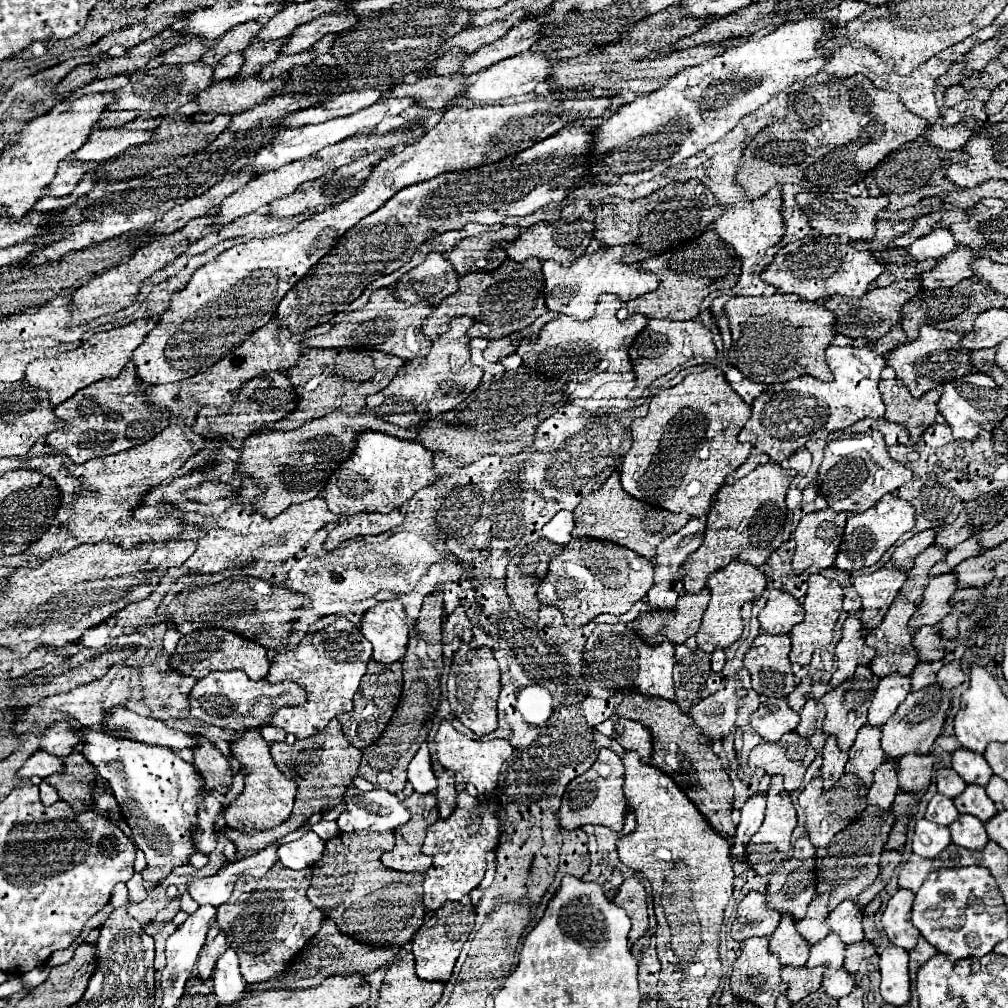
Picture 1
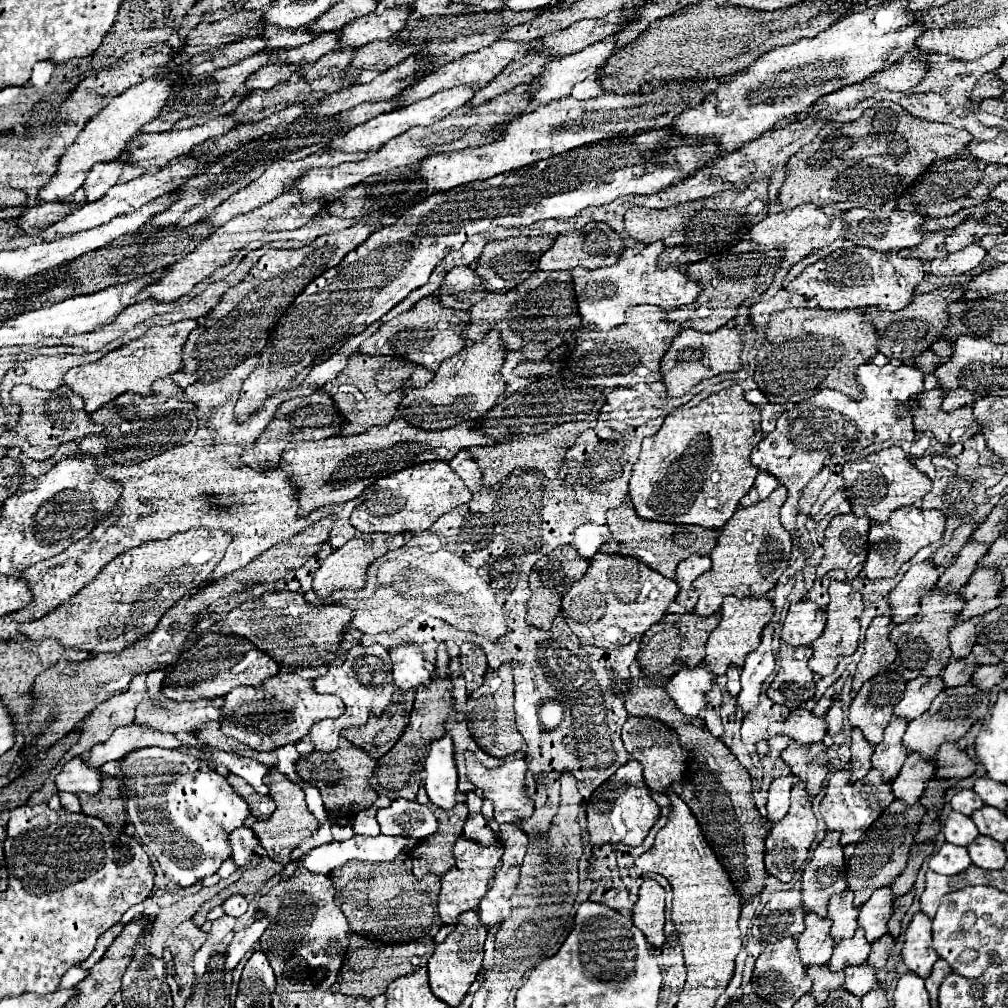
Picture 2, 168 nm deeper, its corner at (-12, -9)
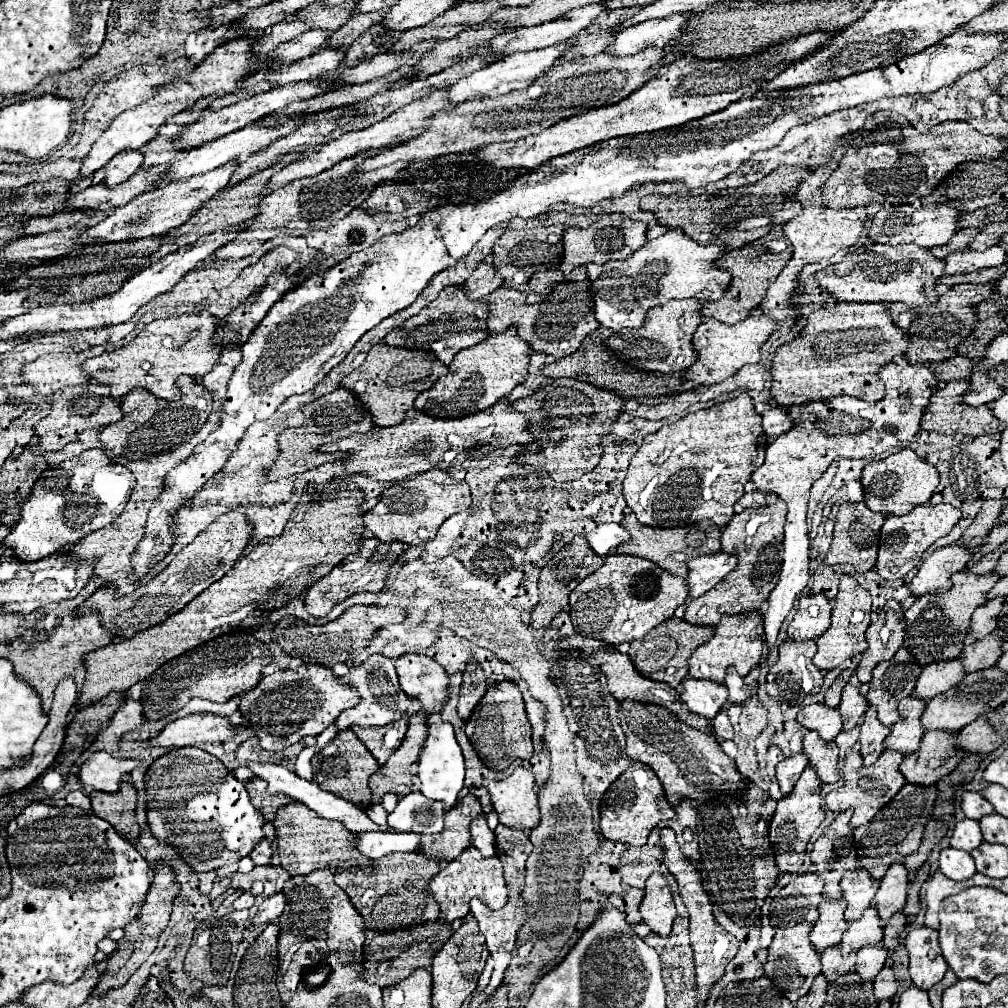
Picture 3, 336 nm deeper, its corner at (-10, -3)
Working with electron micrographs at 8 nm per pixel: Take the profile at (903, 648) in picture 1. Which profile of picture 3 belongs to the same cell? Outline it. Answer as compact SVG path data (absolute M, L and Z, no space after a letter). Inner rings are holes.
M956 573L952 577L954 585L948 591L942 593L930 593L924 597L918 597L914 605L906 611L906 639L904 647L918 659L920 665L928 663L940 663L940 661L950 661L958 659L968 635L968 625L970 617L976 607L984 605L986 593L998 583L998 575L988 573L988 575L976 575L976 573Z

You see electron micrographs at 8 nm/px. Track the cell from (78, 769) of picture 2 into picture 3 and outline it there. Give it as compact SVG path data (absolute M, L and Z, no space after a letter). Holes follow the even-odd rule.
M92 753L92 757L80 769L80 781L84 791L108 791L120 789L122 777L132 773L140 765L138 759L116 759L110 753Z

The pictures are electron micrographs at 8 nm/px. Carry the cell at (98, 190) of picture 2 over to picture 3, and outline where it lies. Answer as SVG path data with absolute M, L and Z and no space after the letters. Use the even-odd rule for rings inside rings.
M120 151L118 157L112 157L110 165L106 165L106 177L104 177L104 185L108 187L116 187L120 183L124 183L126 179L130 179L130 175L136 173L136 169L142 165L144 155L140 151Z

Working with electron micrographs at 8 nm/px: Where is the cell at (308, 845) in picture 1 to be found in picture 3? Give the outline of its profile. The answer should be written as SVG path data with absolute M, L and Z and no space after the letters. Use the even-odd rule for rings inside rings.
M362 833L356 841L368 859L380 859L394 851L416 851L420 845L416 833Z

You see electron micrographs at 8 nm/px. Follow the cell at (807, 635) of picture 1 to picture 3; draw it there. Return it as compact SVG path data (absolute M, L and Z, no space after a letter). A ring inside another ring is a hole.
M842 575L840 577L840 593L834 599L834 609L832 609L832 625L830 629L816 639L818 651L814 655L814 665L822 671L830 671L838 667L842 661L846 661L852 655L864 653L868 649L868 643L864 639L866 627L870 625L870 613L872 613L872 597L870 593L852 577L852 575Z

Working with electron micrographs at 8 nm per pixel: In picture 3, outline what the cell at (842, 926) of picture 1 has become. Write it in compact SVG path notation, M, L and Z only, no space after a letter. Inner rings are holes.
M894 863L886 871L880 889L876 893L876 907L880 913L880 919L888 921L896 911L904 909L906 897L908 897L908 869L904 863Z

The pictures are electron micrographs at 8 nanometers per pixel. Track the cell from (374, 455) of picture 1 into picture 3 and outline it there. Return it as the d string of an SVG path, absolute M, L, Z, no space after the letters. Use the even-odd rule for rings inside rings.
M430 469L426 473L414 475L410 481L398 483L384 491L380 503L364 515L364 527L370 537L382 543L402 541L406 545L424 545L434 539L442 521L466 511L470 507L470 489L464 481L450 477L442 469Z

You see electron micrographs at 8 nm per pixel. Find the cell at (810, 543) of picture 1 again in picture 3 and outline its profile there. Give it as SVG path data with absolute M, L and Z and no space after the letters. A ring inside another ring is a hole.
M844 503L838 509L838 519L834 527L834 539L830 545L830 551L826 555L828 565L838 563L850 563L856 567L858 573L866 573L876 565L878 555L878 543L880 543L880 529L884 525L886 515L870 511L864 503Z

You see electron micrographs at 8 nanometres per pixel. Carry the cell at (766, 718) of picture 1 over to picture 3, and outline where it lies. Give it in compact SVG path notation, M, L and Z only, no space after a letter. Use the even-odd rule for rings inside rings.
M814 703L804 707L798 713L798 721L806 729L814 729L822 735L824 741L832 741L842 731L842 715L838 709L826 707L822 703Z

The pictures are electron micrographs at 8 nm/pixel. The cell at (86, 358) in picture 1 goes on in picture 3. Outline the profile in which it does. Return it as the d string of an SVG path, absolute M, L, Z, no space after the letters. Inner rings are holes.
M208 311L194 313L194 315L180 315L172 319L158 319L144 327L136 339L128 345L104 353L100 357L88 359L84 369L96 379L98 383L106 383L112 387L112 397L124 397L136 387L144 387L156 397L166 401L178 401L180 389L176 387L176 379L180 375L204 377L214 369L220 359L222 347L214 343L214 333L218 329L218 319Z

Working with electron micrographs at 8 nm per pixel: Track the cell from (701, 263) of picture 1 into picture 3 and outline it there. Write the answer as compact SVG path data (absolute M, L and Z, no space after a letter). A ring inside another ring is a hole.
M784 235L784 241L774 239L774 237L762 237L762 239L756 239L756 241L740 247L740 249L734 249L730 253L726 253L718 261L718 265L732 273L732 283L726 289L722 299L704 305L702 315L718 319L726 325L734 325L734 323L744 321L750 315L750 311L756 309L762 303L762 297L766 295L766 289L776 281L778 273L786 267L786 261L790 261L790 253L792 253L792 245L790 245L786 235Z

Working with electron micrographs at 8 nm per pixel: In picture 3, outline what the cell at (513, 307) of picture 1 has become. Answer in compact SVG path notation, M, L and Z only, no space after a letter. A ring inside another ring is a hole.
M576 267L570 277L576 279L526 291L516 291L508 287L500 287L498 291L494 291L490 295L488 315L490 333L500 333L502 329L516 325L518 335L526 339L532 349L554 355L558 359L572 355L572 351L576 351L580 343L600 327L600 323L594 317L594 295L590 293L586 267Z

